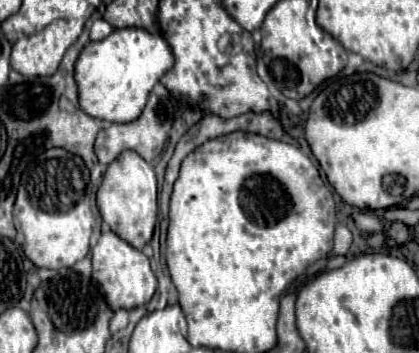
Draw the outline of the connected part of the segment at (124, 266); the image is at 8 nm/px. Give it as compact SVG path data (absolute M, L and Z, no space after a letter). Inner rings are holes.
M114 232L102 234L98 244L92 248L92 282L98 288L98 292L106 298L112 310L120 308L132 310L136 306L142 306L150 302L156 290L156 274L150 268L148 256L144 256L140 250L124 242Z

